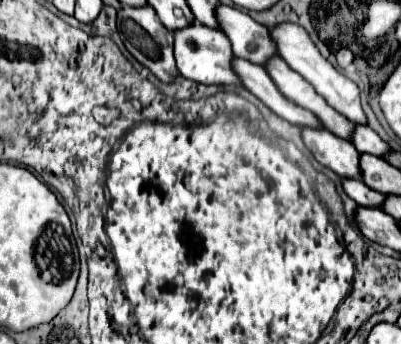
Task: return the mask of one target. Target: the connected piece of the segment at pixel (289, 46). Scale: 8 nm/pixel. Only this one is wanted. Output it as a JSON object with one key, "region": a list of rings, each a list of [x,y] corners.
{"region":[[[279,24],[275,28],[269,28],[273,40],[277,42],[279,48],[279,56],[295,70],[299,72],[309,84],[313,84],[313,88],[327,100],[329,106],[333,106],[339,114],[343,114],[347,120],[355,122],[355,124],[365,124],[365,114],[361,110],[361,102],[359,102],[359,88],[353,80],[349,80],[347,76],[343,76],[335,66],[331,66],[317,50],[317,46],[311,42],[309,34],[299,26],[299,24]]]}

